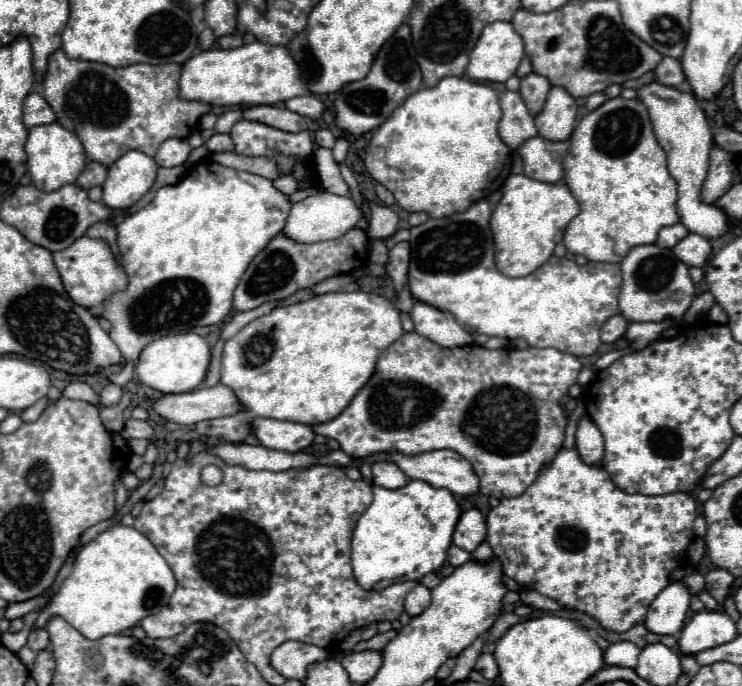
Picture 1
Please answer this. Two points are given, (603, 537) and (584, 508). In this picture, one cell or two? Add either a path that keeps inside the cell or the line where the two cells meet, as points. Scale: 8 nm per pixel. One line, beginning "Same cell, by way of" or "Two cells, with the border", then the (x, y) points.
Same cell, by way of (596, 533)

